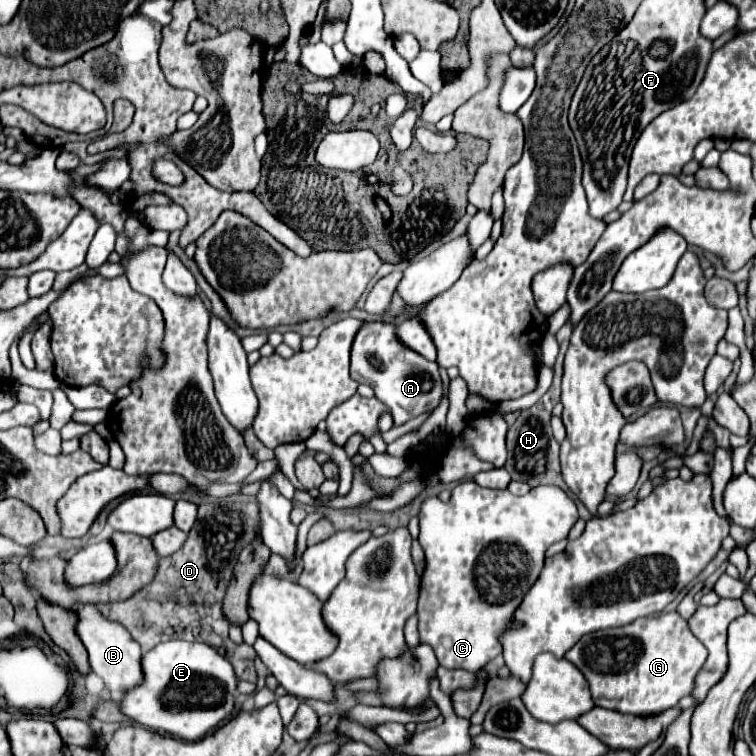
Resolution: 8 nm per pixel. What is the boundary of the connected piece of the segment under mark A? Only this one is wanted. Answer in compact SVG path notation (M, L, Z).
M366 321L360 327L352 343L350 375L358 383L366 383L374 389L376 397L390 409L394 425L402 425L428 409L436 409L442 397L442 381L438 375L438 363L428 361L420 353L406 347L396 337L394 323Z

